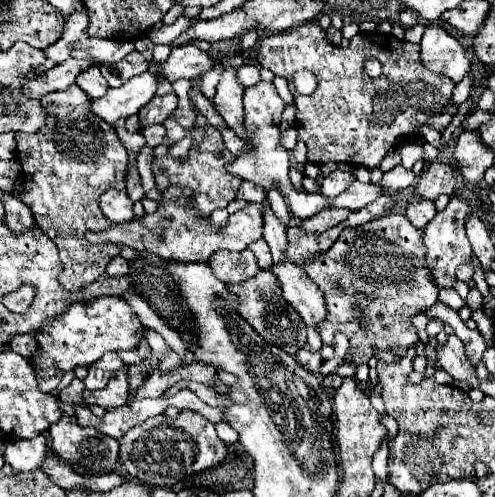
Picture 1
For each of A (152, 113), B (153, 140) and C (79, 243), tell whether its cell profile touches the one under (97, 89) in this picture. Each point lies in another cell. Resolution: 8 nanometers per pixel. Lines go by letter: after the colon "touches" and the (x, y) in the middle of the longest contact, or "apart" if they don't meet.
A: apart
B: apart
C: touches (84, 91)

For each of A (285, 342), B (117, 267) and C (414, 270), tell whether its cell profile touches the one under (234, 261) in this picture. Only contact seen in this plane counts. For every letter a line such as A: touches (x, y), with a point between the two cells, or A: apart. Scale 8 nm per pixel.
A: touches (245, 280)
B: apart
C: apart

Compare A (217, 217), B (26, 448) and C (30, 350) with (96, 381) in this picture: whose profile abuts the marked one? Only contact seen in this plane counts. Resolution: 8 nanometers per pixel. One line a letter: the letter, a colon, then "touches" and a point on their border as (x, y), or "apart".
A: apart
B: apart
C: apart

